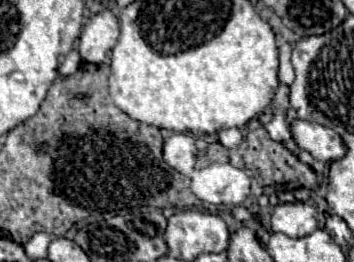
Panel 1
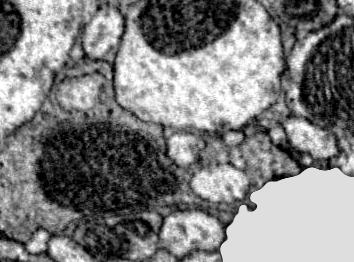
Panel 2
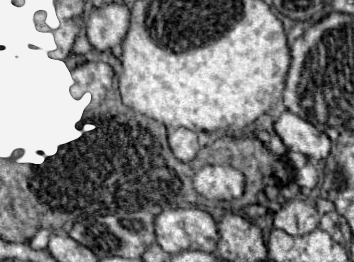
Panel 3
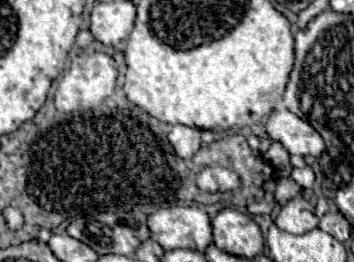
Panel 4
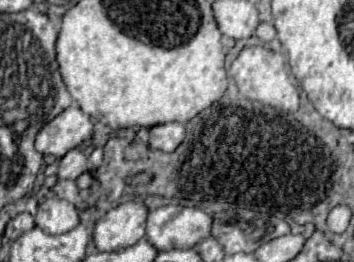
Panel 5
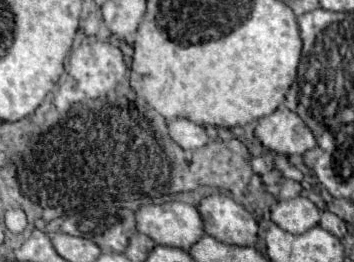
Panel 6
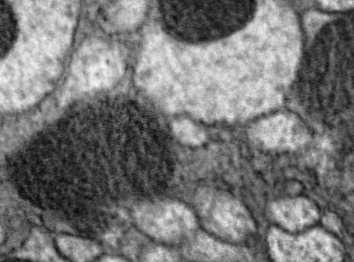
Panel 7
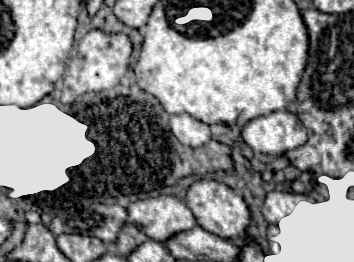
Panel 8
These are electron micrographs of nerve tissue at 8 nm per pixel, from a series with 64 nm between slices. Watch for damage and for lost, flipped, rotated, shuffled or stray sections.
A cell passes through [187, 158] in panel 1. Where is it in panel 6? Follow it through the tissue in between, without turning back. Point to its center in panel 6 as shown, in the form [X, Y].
[189, 136]

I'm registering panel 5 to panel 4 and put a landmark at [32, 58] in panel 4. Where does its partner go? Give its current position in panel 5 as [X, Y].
[321, 58]

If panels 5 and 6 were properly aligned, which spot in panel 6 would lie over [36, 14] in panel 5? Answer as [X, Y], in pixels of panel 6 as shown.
[317, 14]

